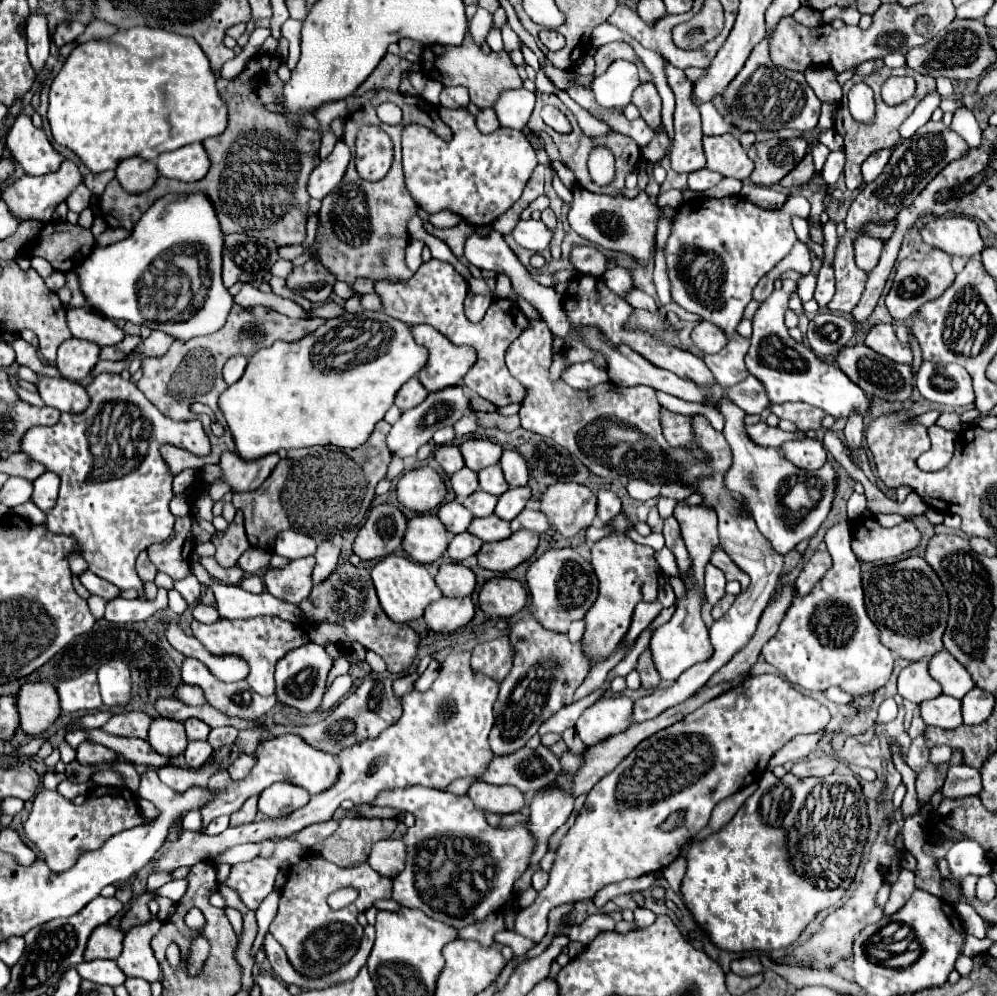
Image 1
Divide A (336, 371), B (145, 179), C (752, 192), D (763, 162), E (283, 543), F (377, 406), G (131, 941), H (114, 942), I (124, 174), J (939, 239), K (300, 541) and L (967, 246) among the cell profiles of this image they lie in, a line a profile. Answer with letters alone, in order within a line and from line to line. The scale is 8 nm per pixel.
A F
B I
C
D
E K
G
H
J L

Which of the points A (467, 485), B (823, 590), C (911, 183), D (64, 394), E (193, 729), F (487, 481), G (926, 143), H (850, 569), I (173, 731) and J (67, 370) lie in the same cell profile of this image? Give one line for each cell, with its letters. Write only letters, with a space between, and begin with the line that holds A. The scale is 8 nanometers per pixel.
A
B H
C G
D
E
F
I
J

